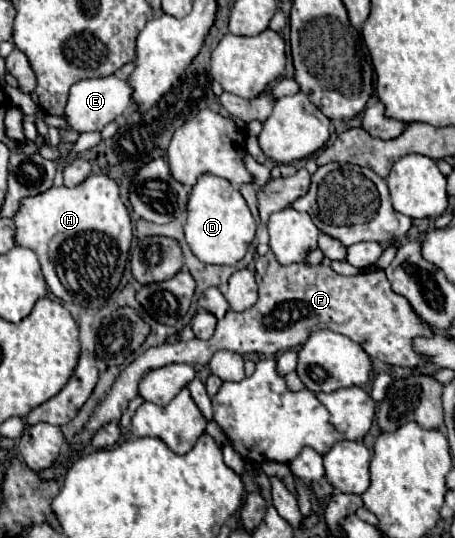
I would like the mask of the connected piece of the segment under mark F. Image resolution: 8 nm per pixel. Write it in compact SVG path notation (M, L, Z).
M269 251L263 257L255 259L255 277L259 285L259 301L247 311L227 311L223 319L219 319L215 335L209 341L191 339L187 343L163 343L159 347L147 349L139 355L115 381L111 393L105 401L99 403L97 411L89 417L85 425L85 433L75 437L75 445L71 455L83 449L93 433L107 425L111 419L119 419L121 413L127 409L129 401L137 397L137 383L141 375L149 369L157 369L169 363L191 363L191 365L205 365L211 361L213 353L219 349L229 349L241 355L247 353L263 353L263 355L277 355L291 347L299 347L305 343L309 333L317 329L329 329L349 337L351 341L359 343L369 357L381 359L389 365L401 367L421 367L425 365L423 357L413 351L411 339L417 335L433 335L429 329L411 309L409 301L401 295L391 291L391 285L383 271L363 271L351 277L337 275L331 267L325 265L305 265L305 263L291 263L281 265L275 255Z

